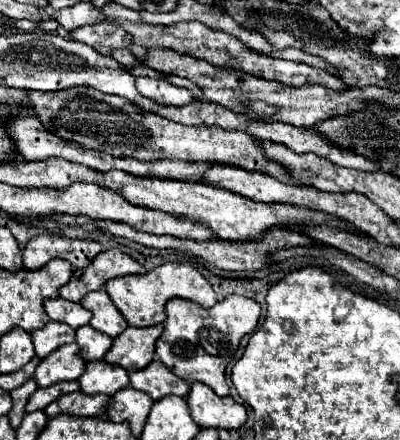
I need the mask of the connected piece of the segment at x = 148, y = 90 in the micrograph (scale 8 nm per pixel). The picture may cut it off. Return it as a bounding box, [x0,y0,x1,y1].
[136,78,192,106]

